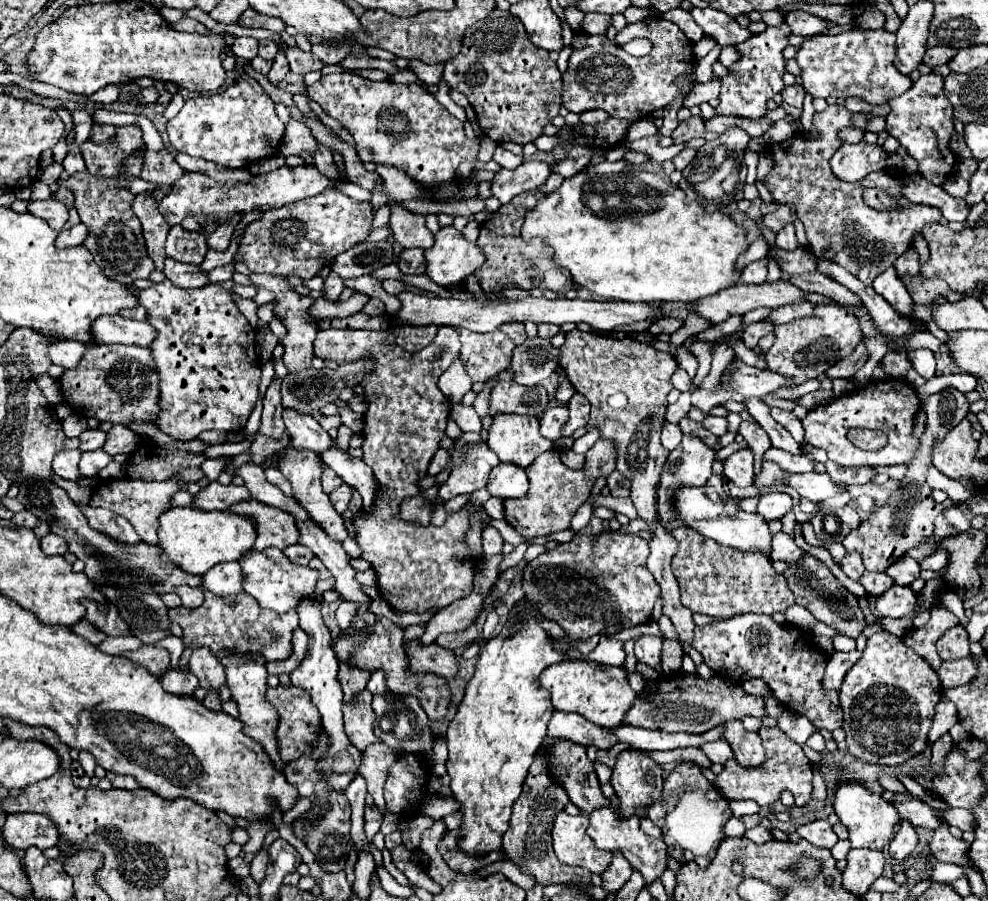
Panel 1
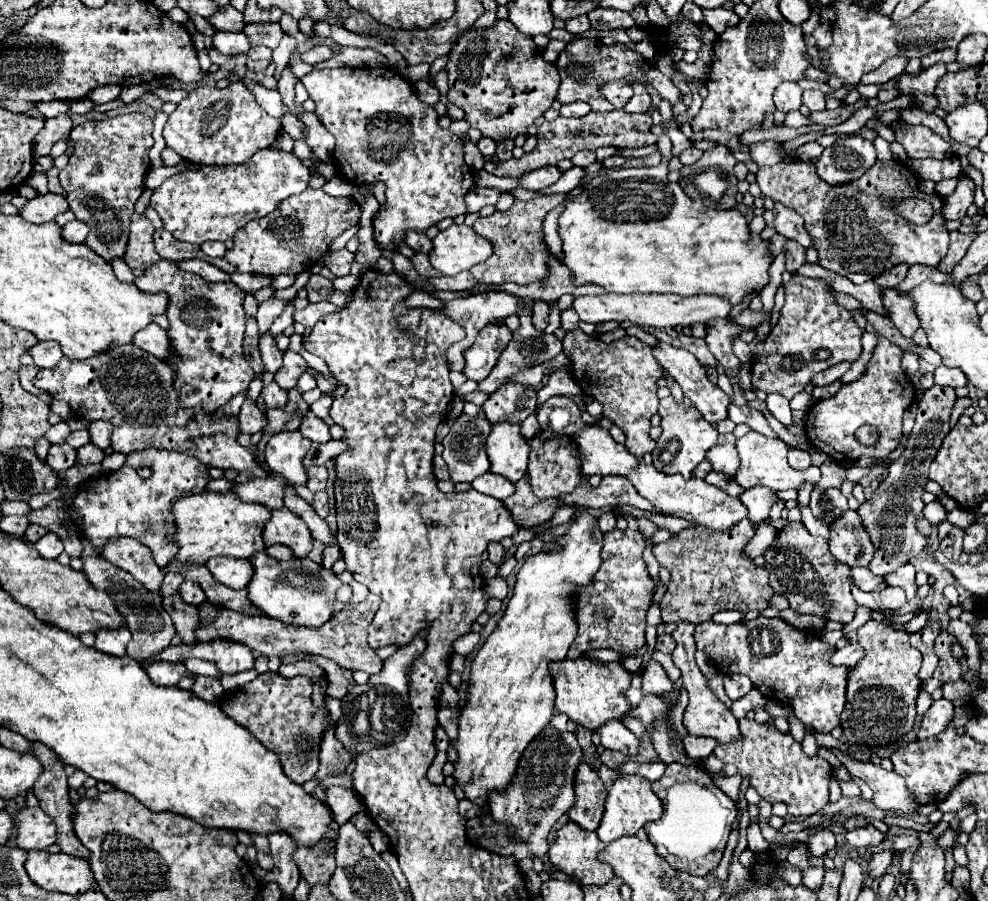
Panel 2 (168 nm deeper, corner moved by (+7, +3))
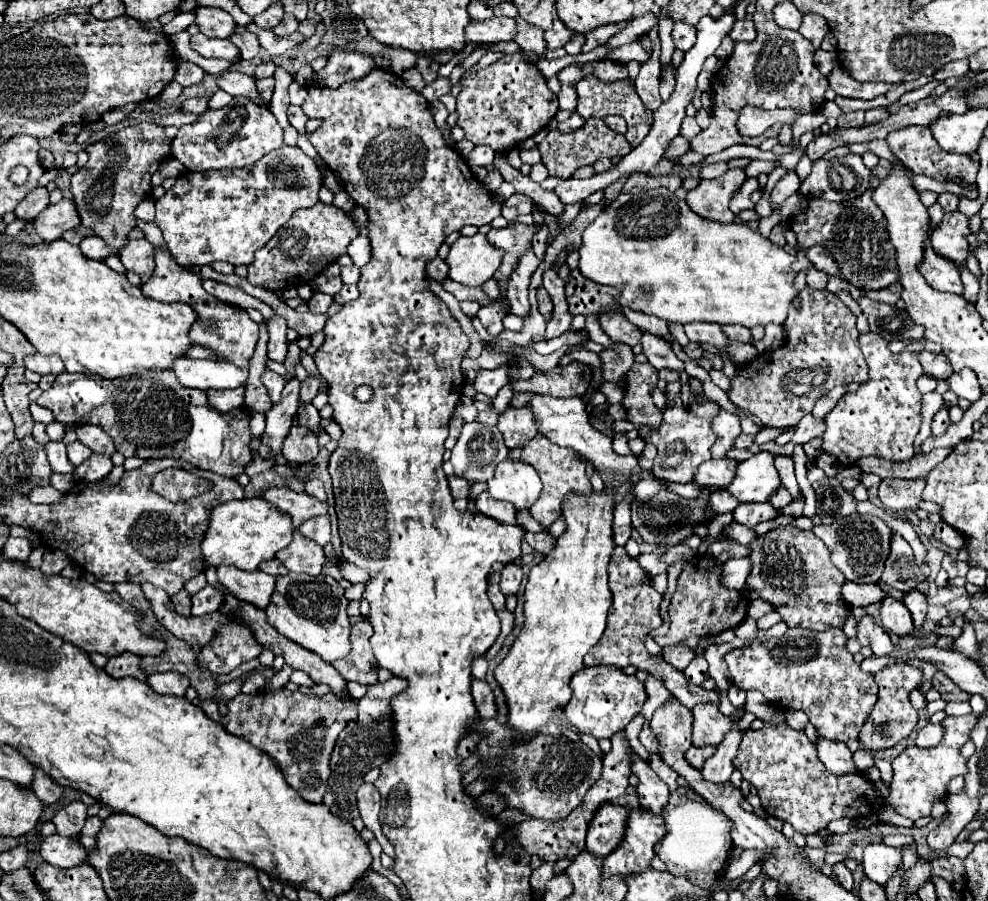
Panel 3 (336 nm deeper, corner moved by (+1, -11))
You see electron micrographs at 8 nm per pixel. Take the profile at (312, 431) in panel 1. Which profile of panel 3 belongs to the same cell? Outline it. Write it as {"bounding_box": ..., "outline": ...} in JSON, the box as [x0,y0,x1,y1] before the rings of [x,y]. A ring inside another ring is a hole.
{"bounding_box":[260,368,288,404],"outline":[[[266,368],[266,370],[262,372],[260,380],[262,380],[262,384],[266,386],[270,400],[276,404],[276,402],[280,400],[280,392],[282,392],[284,384],[288,382],[288,378],[284,378],[284,376],[280,376],[280,374],[276,374],[276,372],[272,372],[272,370]]]}

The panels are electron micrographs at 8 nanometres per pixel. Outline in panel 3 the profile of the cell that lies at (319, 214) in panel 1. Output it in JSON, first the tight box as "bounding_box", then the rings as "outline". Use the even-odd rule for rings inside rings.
{"bounding_box":[248,202,358,292],"outline":[[[318,202],[312,208],[300,208],[292,214],[288,224],[284,224],[278,234],[256,252],[256,262],[248,266],[248,282],[254,286],[268,288],[272,292],[282,292],[286,288],[298,288],[308,284],[312,278],[324,272],[338,256],[346,254],[348,244],[358,236],[358,230],[348,214],[336,206]]]}

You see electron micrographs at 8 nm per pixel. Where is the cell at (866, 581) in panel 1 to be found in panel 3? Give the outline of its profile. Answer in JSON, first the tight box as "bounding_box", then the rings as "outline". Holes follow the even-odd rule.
{"bounding_box":[842,582,884,608],"outline":[[[844,582],[842,598],[850,608],[866,608],[870,604],[878,604],[884,598],[884,590],[876,584],[858,584],[858,582]]]}

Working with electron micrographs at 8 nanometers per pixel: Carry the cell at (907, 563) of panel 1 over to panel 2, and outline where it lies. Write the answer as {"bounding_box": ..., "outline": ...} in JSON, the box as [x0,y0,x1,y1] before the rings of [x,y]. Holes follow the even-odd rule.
{"bounding_box":[884,562,918,600],"outline":[[[906,562],[906,564],[902,564],[896,572],[892,572],[892,574],[886,574],[884,576],[884,580],[886,580],[886,584],[890,584],[890,586],[900,586],[904,592],[906,592],[906,596],[908,596],[908,600],[912,600],[914,596],[916,596],[916,590],[918,590],[918,586],[916,586],[916,582],[914,582],[914,566],[910,564],[910,562]]]}

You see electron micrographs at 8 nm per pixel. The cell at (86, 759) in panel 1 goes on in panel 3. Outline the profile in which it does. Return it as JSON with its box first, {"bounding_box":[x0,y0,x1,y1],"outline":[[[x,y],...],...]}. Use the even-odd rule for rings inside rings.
{"bounding_box":[54,802,86,838],"outline":[[[72,802],[66,808],[62,808],[56,816],[54,816],[54,824],[58,828],[60,836],[68,836],[68,838],[76,838],[80,836],[84,822],[86,822],[86,804],[84,802]]]}

